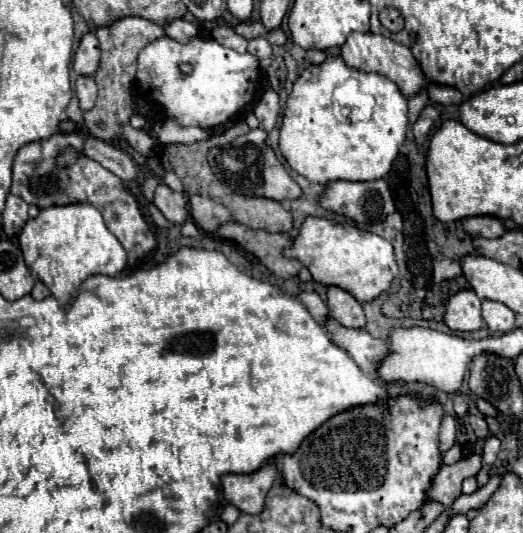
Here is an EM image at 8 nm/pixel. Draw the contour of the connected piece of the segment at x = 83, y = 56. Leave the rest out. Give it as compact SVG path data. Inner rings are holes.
M87 32L81 42L79 42L79 48L73 56L73 70L75 74L85 74L85 76L91 76L97 68L99 68L99 42L95 38L93 32Z

